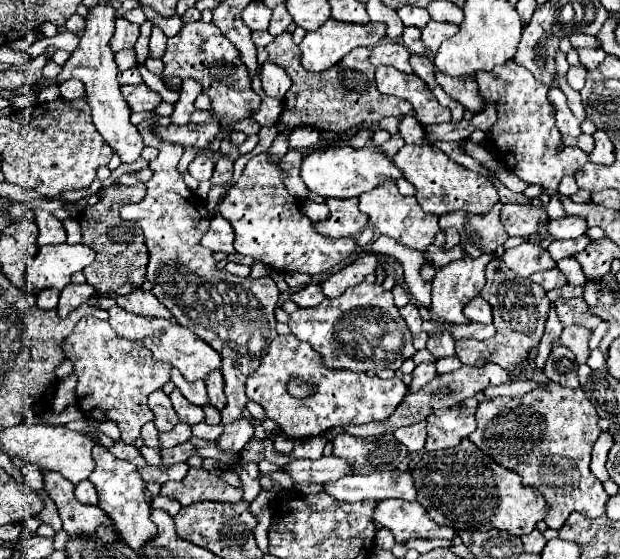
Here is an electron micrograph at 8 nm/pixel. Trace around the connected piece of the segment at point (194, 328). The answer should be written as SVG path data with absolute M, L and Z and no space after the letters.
M155 118L141 120L137 130L141 132L145 146L159 148L159 156L149 162L153 178L145 184L147 196L139 204L123 206L121 218L135 220L143 228L145 244L149 248L147 280L153 286L151 292L155 298L171 310L181 326L187 326L195 336L221 354L221 374L227 396L227 406L221 410L221 424L231 424L245 410L245 380L259 368L269 342L277 336L275 306L279 290L269 276L257 280L249 276L241 278L215 266L213 252L199 242L209 230L211 216L207 208L203 208L205 202L185 186L177 172L183 148L171 142L159 142L155 134L151 134L151 126L159 126L159 122Z

